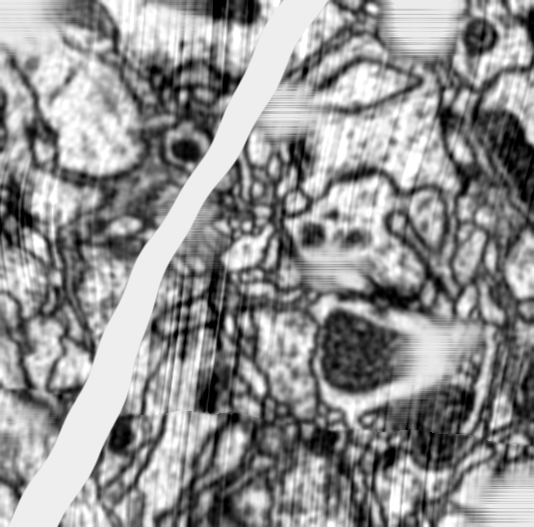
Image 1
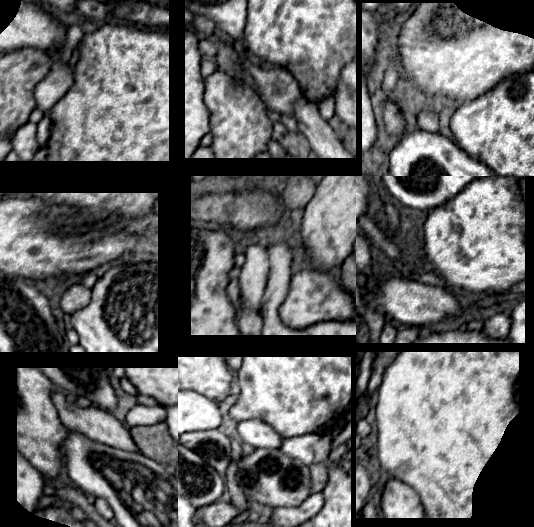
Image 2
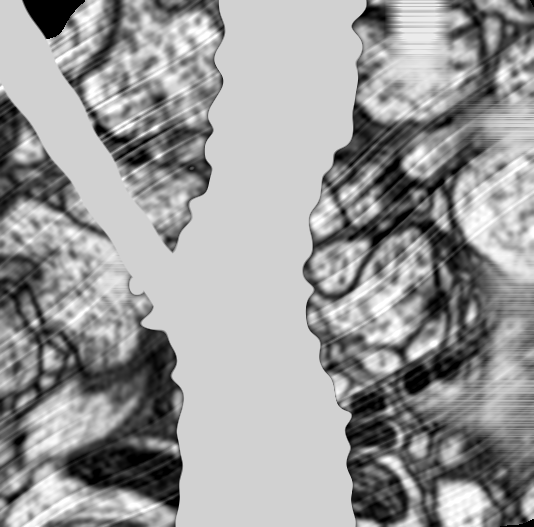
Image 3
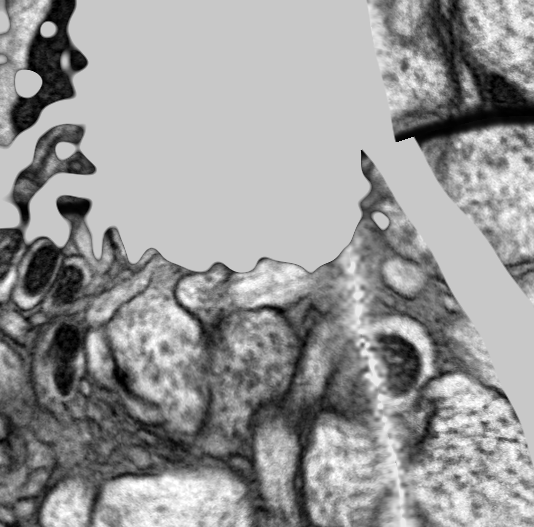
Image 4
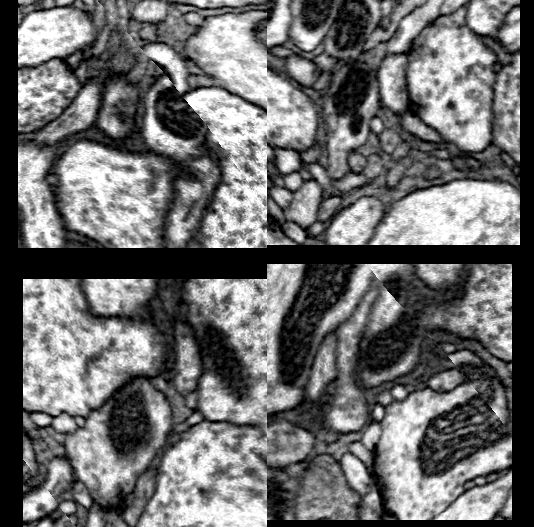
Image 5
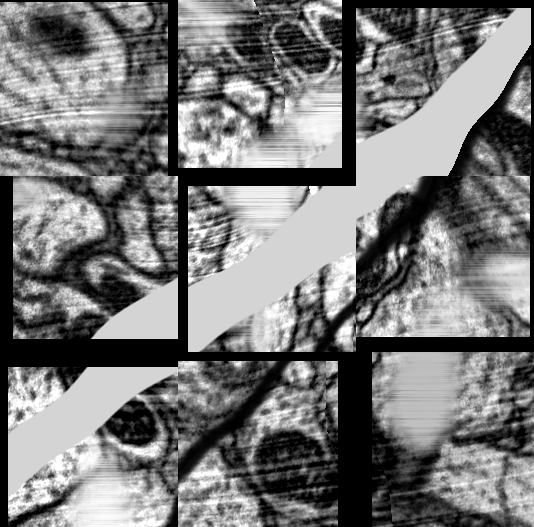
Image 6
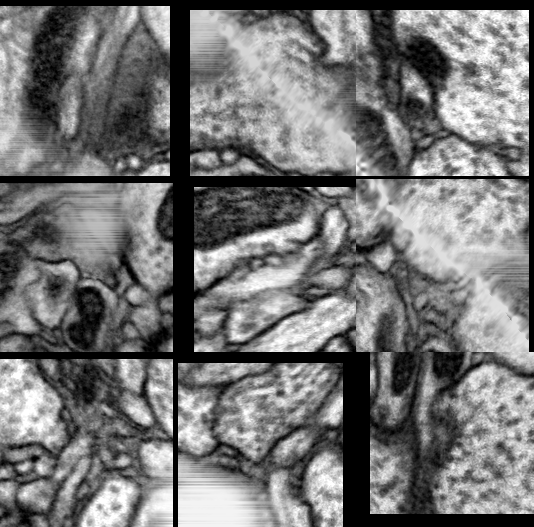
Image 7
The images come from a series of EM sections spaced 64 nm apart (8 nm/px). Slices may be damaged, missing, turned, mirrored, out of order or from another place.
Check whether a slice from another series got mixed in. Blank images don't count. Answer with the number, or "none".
1

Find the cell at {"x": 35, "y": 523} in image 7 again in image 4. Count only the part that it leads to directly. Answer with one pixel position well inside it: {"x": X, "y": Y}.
{"x": 1, "y": 513}

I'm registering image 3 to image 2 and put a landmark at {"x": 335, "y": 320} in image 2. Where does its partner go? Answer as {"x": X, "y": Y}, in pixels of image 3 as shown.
{"x": 373, "y": 253}

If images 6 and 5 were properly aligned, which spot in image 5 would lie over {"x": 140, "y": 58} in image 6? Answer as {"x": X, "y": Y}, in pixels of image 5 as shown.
{"x": 410, "y": 186}

